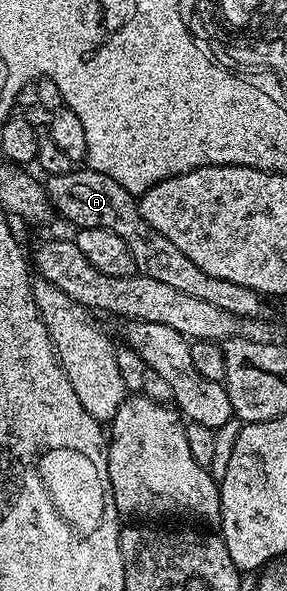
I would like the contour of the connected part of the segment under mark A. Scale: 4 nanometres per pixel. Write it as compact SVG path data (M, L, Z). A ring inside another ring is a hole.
M72 169L68 173L46 175L44 179L46 195L50 205L59 216L63 215L75 228L99 227L116 233L116 237L124 240L128 250L132 252L132 261L138 266L137 274L152 277L152 281L161 281L164 285L172 285L172 289L180 289L180 293L189 293L191 297L200 297L200 301L209 301L220 309L228 309L228 313L243 317L254 317L264 303L263 296L248 289L244 285L229 283L223 279L212 277L200 269L164 233L152 229L138 208L138 199L129 193L112 177L104 177L104 173L89 169ZM82 170L82 171L78 171Z

